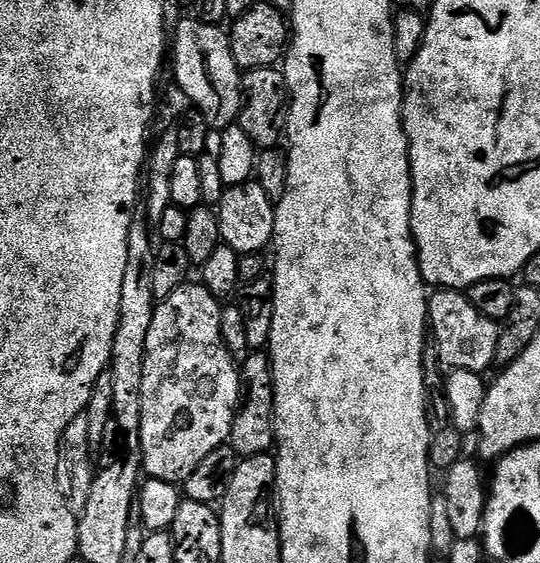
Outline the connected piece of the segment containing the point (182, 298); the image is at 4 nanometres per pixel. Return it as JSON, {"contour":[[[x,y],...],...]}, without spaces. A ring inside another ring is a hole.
{"contour":[[[188,281],[187,285],[177,288],[173,296],[162,299],[156,305],[153,324],[149,324],[149,336],[145,336],[145,360],[143,361],[143,375],[141,376],[141,424],[139,425],[139,452],[141,455],[141,466],[145,471],[147,478],[156,478],[182,484],[189,476],[193,476],[197,464],[213,452],[213,448],[224,445],[230,439],[231,429],[235,412],[239,409],[239,371],[234,358],[232,358],[225,340],[221,336],[221,316],[223,315],[223,306],[220,299],[212,296],[208,290],[198,281]]]}

